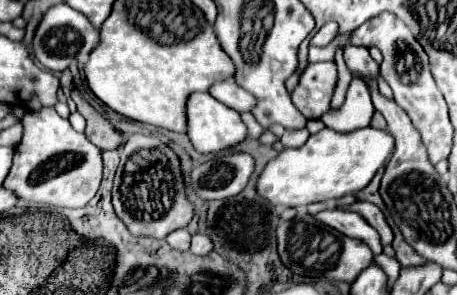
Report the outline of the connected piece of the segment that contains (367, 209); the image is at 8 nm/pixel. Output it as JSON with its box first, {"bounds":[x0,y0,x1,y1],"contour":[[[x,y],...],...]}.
{"bounds":[334,202,392,244],"contour":[[[356,202],[352,206],[334,206],[334,208],[348,208],[352,212],[358,212],[360,216],[366,218],[366,222],[370,226],[374,226],[378,230],[382,244],[392,244],[392,230],[390,230],[390,226],[388,226],[388,222],[386,222],[386,218],[378,206],[374,206],[370,202]]]}

